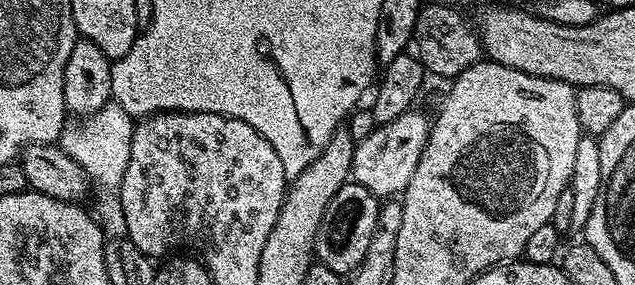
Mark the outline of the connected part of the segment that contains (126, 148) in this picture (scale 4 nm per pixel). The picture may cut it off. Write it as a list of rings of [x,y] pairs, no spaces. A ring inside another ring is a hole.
[[[109,102],[93,115],[78,119],[75,123],[78,124],[66,123],[65,129],[61,131],[59,147],[75,158],[79,166],[83,166],[92,191],[97,191],[97,208],[101,211],[104,231],[109,234],[124,233],[125,219],[120,194],[123,174],[127,174],[127,158],[131,158],[134,117],[127,115],[116,102]]]

